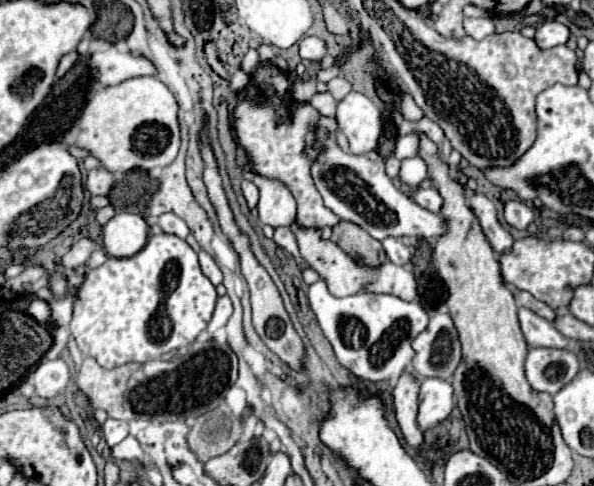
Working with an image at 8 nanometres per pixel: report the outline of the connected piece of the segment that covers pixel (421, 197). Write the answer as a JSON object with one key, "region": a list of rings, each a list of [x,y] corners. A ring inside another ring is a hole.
{"region":[[[428,187],[428,189],[418,189],[414,195],[412,195],[412,199],[420,205],[420,207],[424,207],[424,209],[428,209],[428,211],[432,211],[432,213],[438,213],[438,211],[442,211],[442,197],[440,197],[440,193],[434,189],[434,187]]]}

